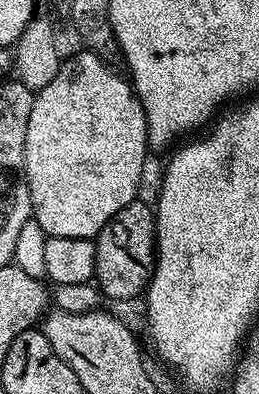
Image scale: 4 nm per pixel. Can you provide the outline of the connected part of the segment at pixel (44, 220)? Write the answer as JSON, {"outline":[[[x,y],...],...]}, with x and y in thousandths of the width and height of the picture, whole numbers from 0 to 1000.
{"outline":[[[305,124],[293,140],[274,140],[239,152],[220,190],[189,216],[154,231],[131,234],[135,254],[127,277],[112,287],[112,317],[97,338],[97,419],[104,424],[104,467],[120,492],[120,541],[131,563],[151,563],[151,576],[181,602],[313,602],[363,609],[382,584],[440,551],[483,520],[525,513],[537,485],[537,462],[552,454],[552,421],[568,414],[568,310],[560,307],[560,277],[544,266],[521,223],[486,198],[475,201],[425,170],[432,165],[409,147],[367,140],[363,132]]]}

